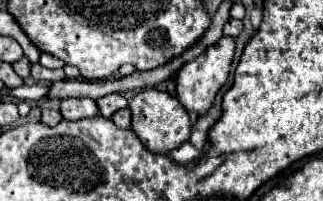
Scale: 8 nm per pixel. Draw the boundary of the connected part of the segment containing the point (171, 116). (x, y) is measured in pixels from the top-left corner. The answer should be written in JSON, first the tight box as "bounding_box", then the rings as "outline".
{"bounding_box":[130,88,190,154],"outline":[[[146,88],[140,90],[132,100],[130,100],[130,110],[132,110],[132,130],[140,136],[140,140],[146,144],[150,152],[166,154],[172,148],[178,148],[182,142],[188,140],[190,136],[190,116],[178,102],[178,98],[170,96],[168,92],[156,90],[156,88]]]}

